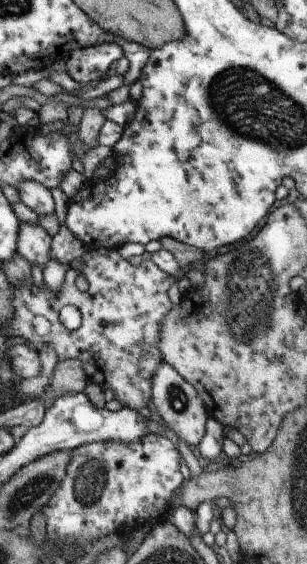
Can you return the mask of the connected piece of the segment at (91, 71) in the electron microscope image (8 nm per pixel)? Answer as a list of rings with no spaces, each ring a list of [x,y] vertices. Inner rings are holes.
[[[99,43],[85,48],[77,47],[66,61],[68,74],[84,85],[91,80],[101,79],[117,59],[123,57],[123,49],[114,43]]]

